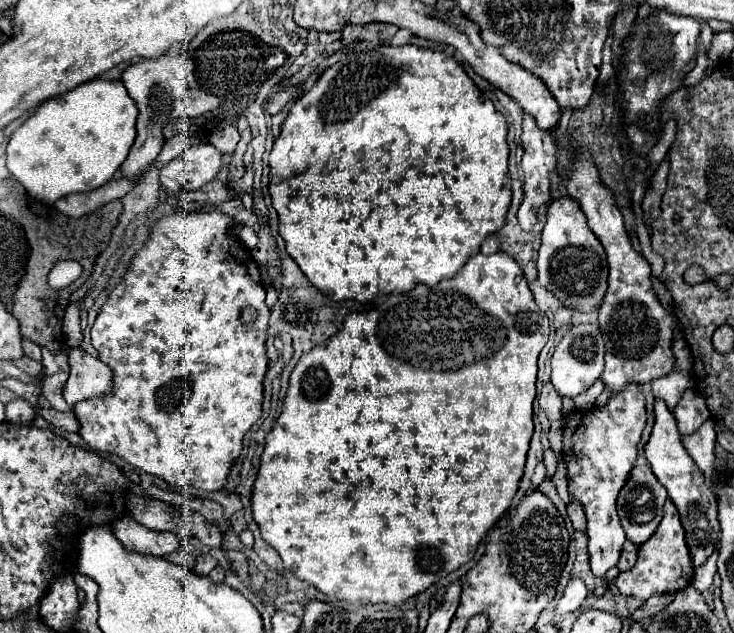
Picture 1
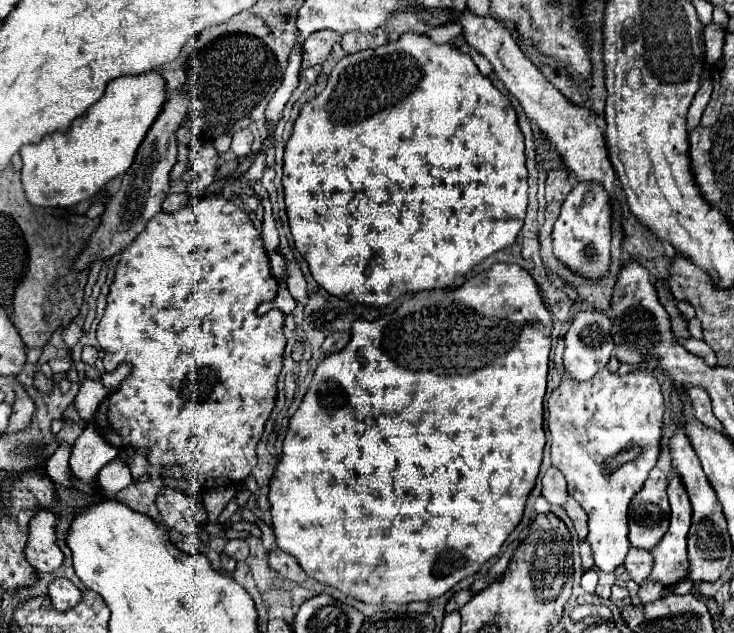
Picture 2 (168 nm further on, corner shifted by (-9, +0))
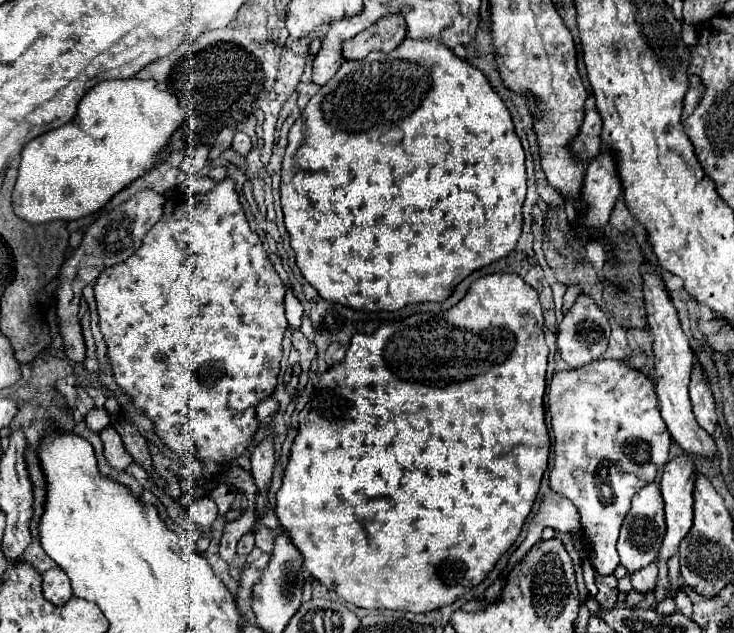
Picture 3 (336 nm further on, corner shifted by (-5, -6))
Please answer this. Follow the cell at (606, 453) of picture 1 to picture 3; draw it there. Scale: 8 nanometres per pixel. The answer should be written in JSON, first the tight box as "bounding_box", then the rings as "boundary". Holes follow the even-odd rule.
{"bounding_box":[548,360,672,576],"boundary":[[[598,360],[576,370],[562,370],[552,376],[548,412],[554,434],[554,468],[550,470],[550,488],[566,496],[578,508],[584,534],[584,552],[594,570],[608,576],[620,564],[616,540],[622,520],[630,510],[632,496],[648,482],[654,482],[658,468],[668,462],[672,438],[660,416],[654,382],[640,370],[634,370],[618,360]]]}

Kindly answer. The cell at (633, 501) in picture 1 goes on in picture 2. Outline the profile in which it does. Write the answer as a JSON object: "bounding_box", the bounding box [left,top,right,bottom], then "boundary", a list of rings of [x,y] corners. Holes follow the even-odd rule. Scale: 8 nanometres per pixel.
{"bounding_box":[628,468,670,550],"boundary":[[[654,468],[642,490],[632,498],[628,508],[630,546],[640,550],[652,550],[668,530],[670,506],[666,496],[668,478],[660,468]]]}

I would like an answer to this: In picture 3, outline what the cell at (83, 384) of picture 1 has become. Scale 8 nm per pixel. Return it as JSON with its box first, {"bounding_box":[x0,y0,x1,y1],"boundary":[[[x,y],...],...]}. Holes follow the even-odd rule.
{"bounding_box":[84,408,112,432],"boundary":[[[92,408],[92,410],[86,414],[84,422],[86,422],[86,426],[88,426],[90,430],[100,432],[100,430],[106,428],[108,424],[112,424],[112,418],[110,418],[110,414],[108,414],[104,408]]]}

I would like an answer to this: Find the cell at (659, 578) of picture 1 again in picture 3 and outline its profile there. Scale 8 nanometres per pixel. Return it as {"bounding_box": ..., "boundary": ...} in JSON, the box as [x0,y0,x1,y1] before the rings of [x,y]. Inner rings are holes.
{"bounding_box":[658,456,694,560],"boundary":[[[678,456],[664,466],[660,490],[666,504],[666,536],[662,540],[658,560],[668,560],[678,552],[680,540],[692,526],[692,490],[694,490],[692,458]]]}

